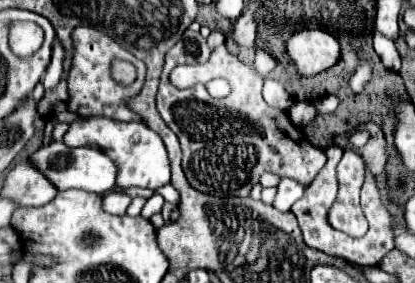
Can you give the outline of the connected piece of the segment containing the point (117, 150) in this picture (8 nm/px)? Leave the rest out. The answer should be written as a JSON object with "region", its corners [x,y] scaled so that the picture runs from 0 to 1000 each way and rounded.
{"region":[[[248,406],[234,413],[190,413],[166,442],[161,477],[152,484],[157,512],[200,512],[200,519],[229,519],[243,527],[253,548],[263,548],[267,569],[287,590],[282,654],[292,661],[364,661],[378,668],[398,647],[407,647],[407,562],[402,527],[388,498],[388,484],[349,449],[345,435],[296,435],[277,420],[258,420]]]}

